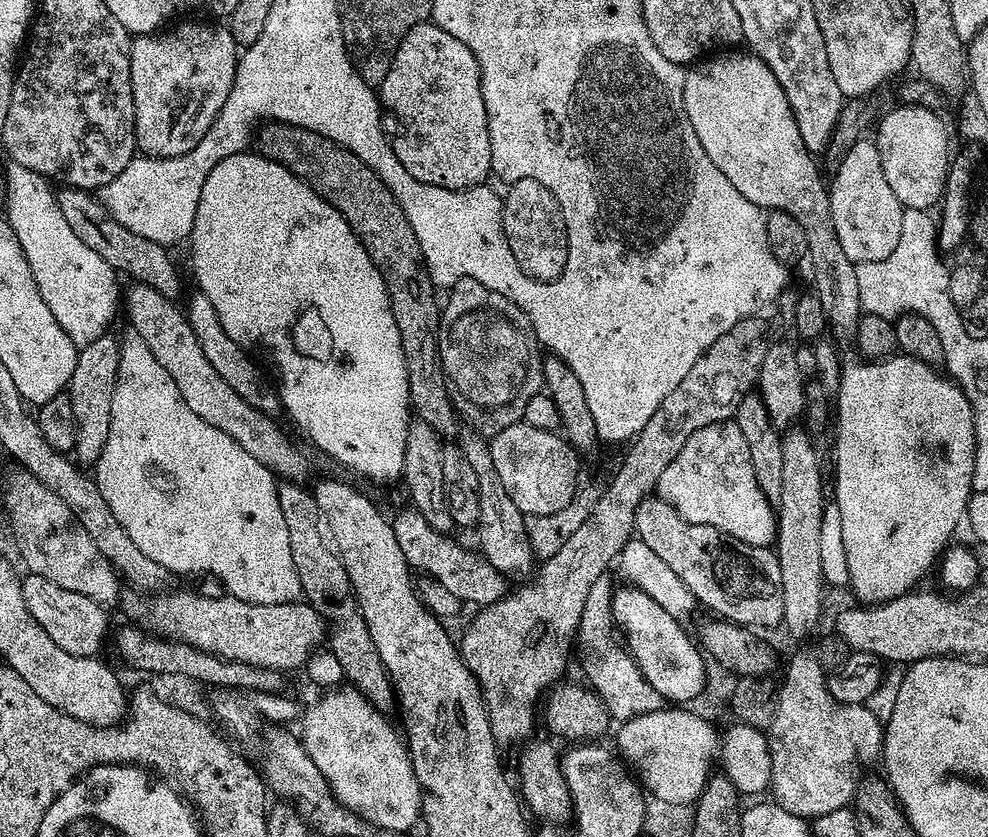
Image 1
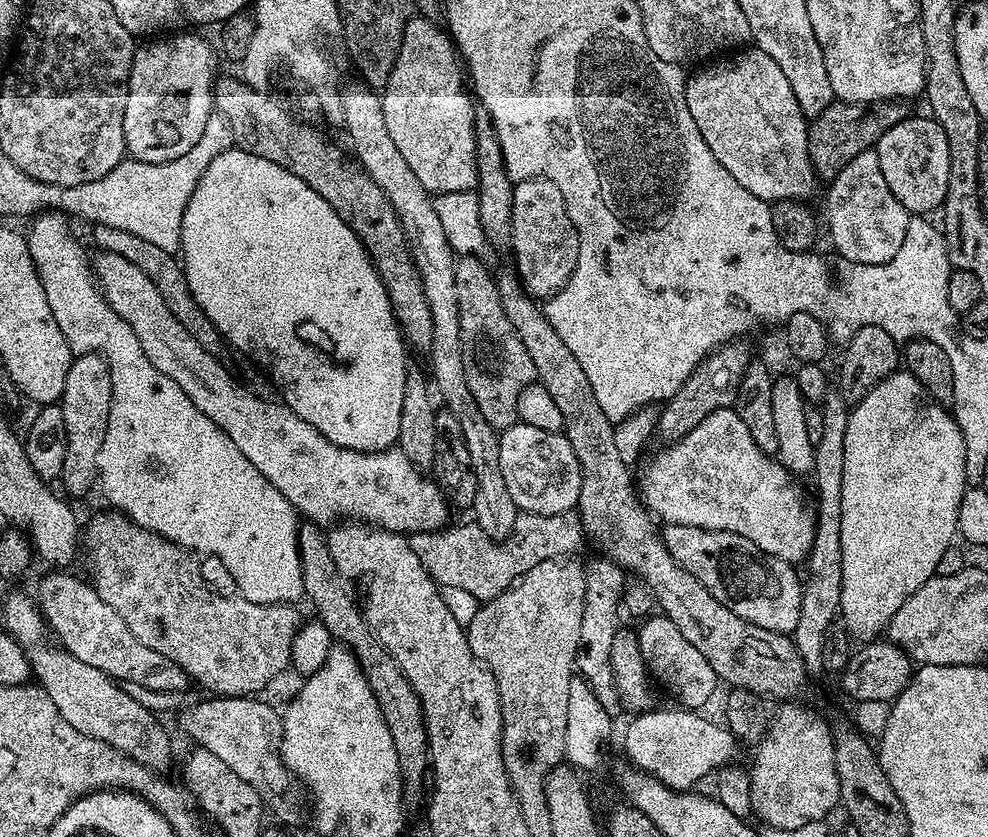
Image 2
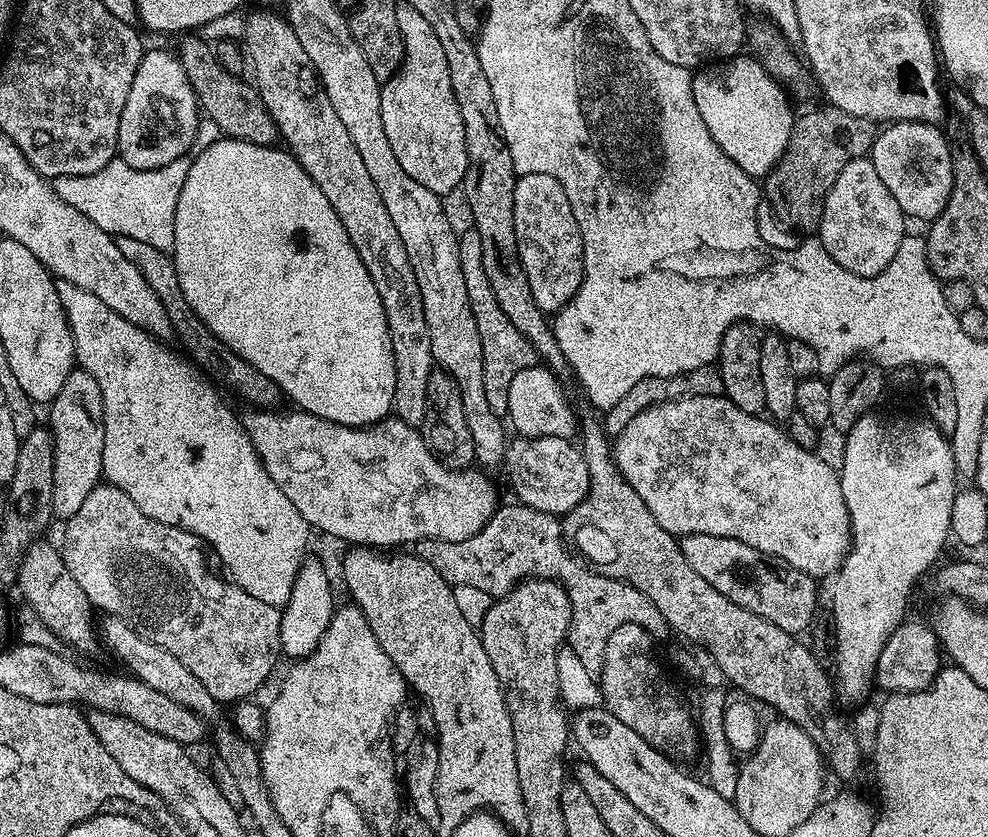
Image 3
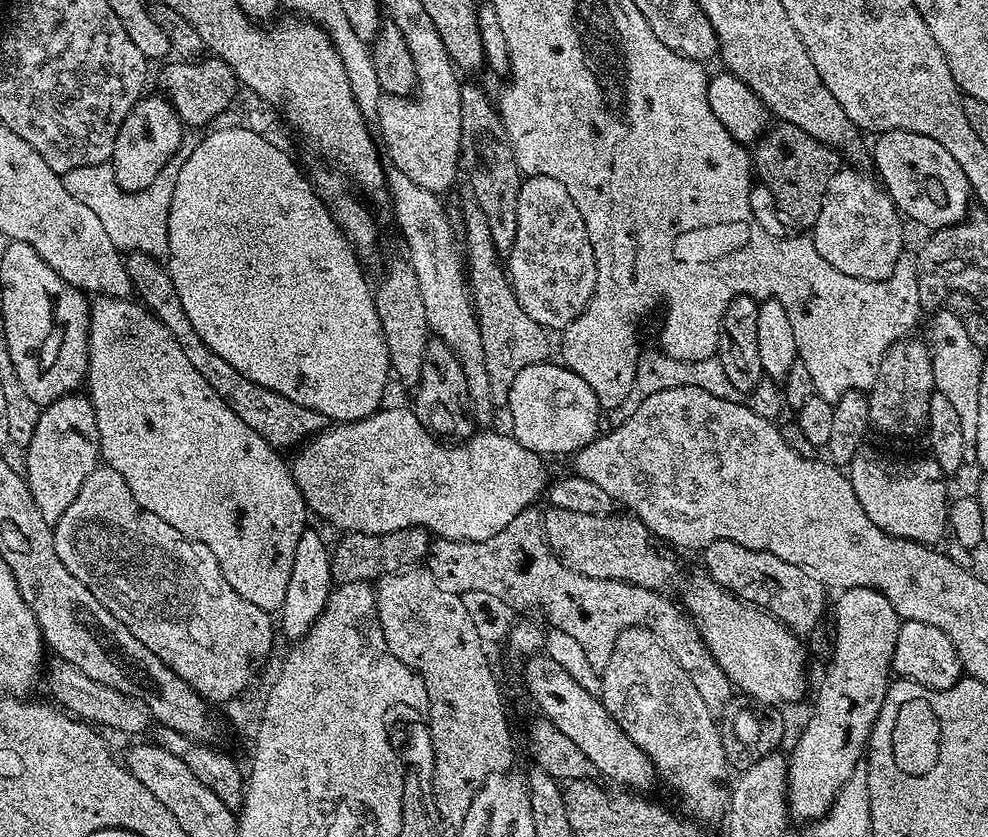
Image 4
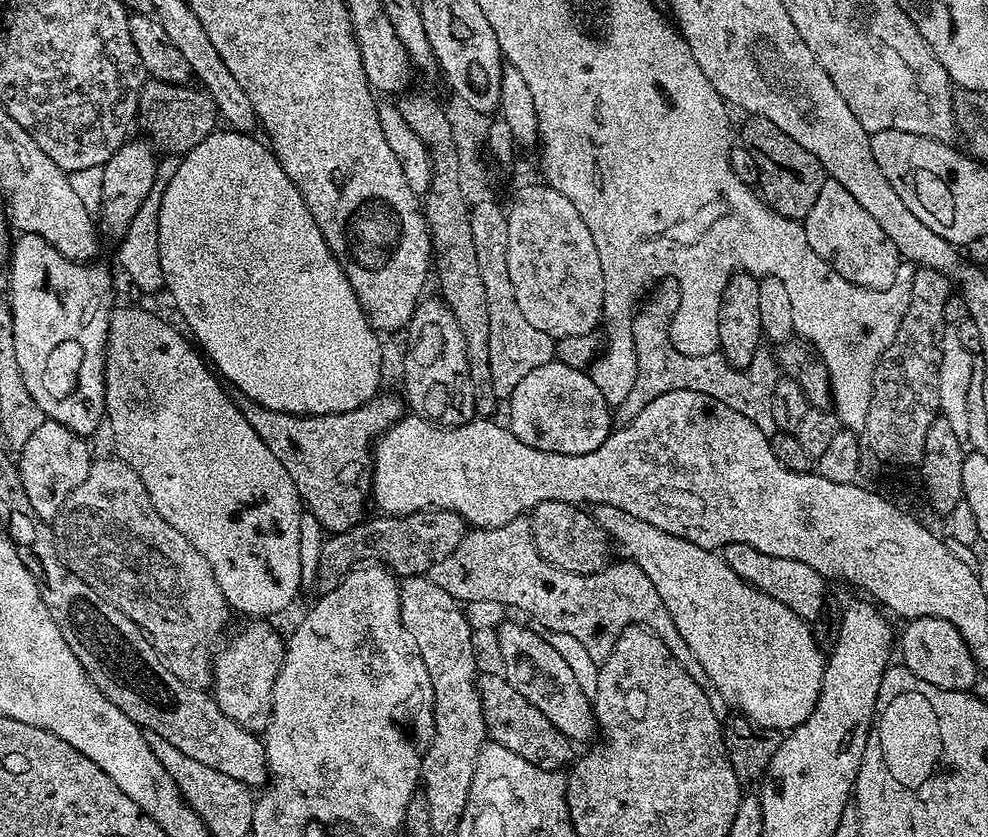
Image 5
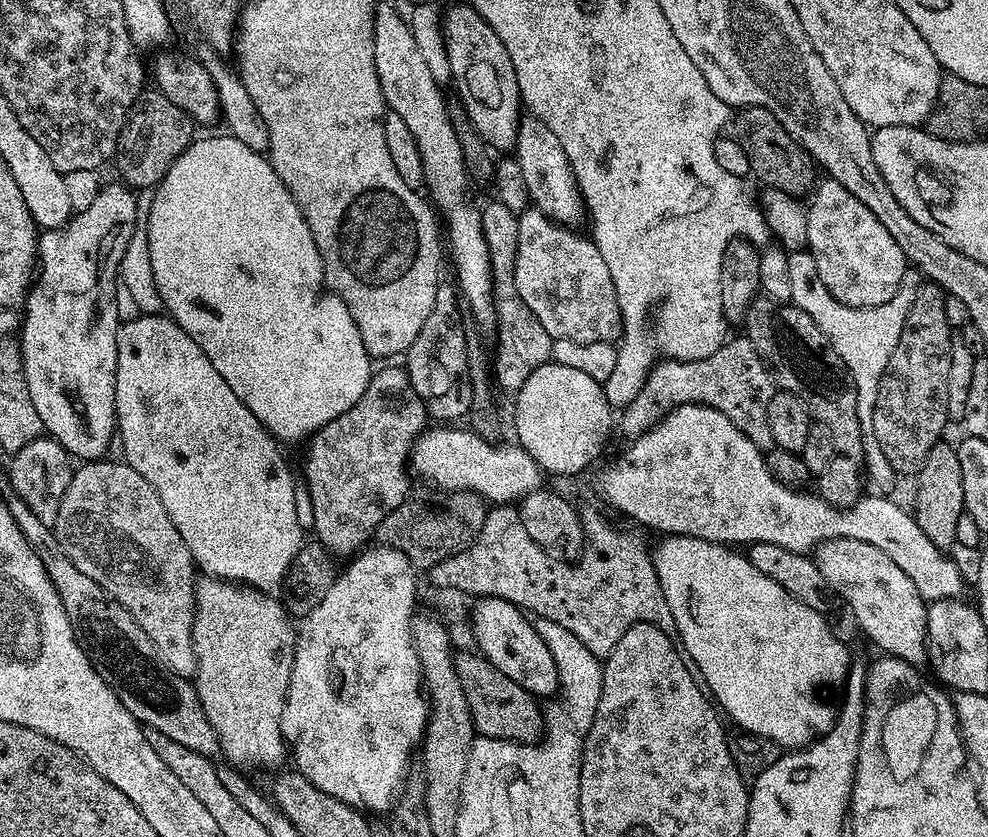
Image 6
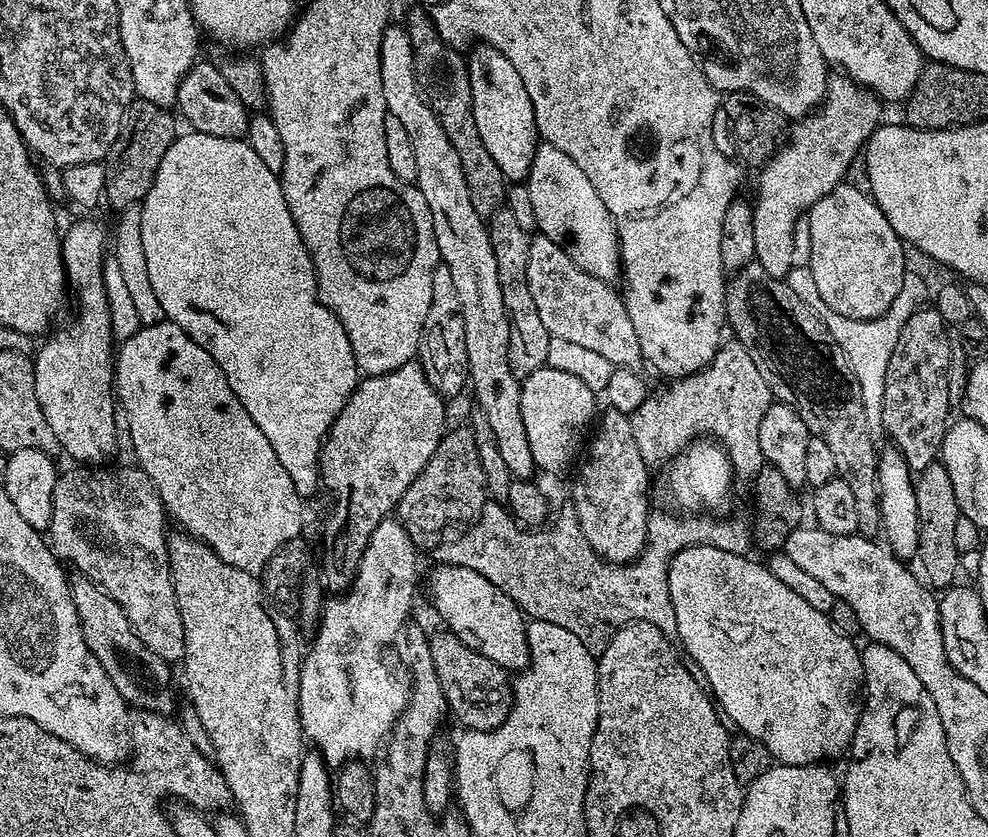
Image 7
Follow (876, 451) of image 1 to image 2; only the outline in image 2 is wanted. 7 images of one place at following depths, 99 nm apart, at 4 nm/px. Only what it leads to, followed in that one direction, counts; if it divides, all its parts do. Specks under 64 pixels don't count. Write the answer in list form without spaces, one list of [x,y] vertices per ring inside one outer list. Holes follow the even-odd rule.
[[[897,370],[885,380],[879,380],[857,404],[851,405],[846,426],[846,462],[842,466],[842,590],[840,591],[839,619],[849,637],[856,642],[872,642],[887,629],[890,618],[898,614],[902,602],[923,586],[929,578],[937,575],[940,563],[958,533],[958,506],[962,502],[962,494],[966,487],[966,442],[962,442],[962,430],[958,430],[955,415],[945,405],[936,403],[928,391],[907,370]]]

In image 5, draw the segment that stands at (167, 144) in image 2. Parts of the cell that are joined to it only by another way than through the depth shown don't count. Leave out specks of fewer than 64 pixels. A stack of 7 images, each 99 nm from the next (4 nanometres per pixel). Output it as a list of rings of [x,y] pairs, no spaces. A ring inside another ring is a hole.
[[[129,139],[102,166],[102,202],[98,224],[108,236],[123,237],[155,182],[158,156],[147,139]],[[153,152],[153,153],[152,153]],[[156,155],[156,156],[155,156]],[[104,227],[104,230],[103,230]]]

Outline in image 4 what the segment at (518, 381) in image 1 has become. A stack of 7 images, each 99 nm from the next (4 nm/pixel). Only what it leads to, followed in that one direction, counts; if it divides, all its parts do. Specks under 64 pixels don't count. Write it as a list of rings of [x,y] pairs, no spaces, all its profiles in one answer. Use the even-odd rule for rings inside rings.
[[[475,206],[464,216],[464,240],[462,236],[462,256],[466,261],[466,283],[470,289],[472,307],[476,313],[476,321],[482,334],[482,350],[486,354],[486,374],[490,374],[490,398],[493,405],[507,405],[510,398],[510,386],[514,386],[514,378],[519,372],[526,370],[526,366],[545,363],[548,356],[549,333],[541,324],[534,322],[534,318],[526,318],[526,310],[518,306],[518,298],[512,293],[512,282],[502,265],[502,254],[494,246],[490,238],[490,226],[486,223],[486,214]]]

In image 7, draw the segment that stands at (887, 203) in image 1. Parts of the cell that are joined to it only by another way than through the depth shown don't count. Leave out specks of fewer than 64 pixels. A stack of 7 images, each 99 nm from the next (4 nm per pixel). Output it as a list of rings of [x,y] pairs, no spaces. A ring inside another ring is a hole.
[[[841,182],[837,188],[830,190],[828,194],[822,197],[813,208],[808,209],[806,215],[810,222],[810,258],[806,267],[814,274],[814,283],[818,285],[818,294],[822,294],[822,302],[826,302],[826,306],[830,306],[830,310],[834,310],[846,318],[873,320],[882,314],[886,314],[886,310],[890,310],[894,298],[898,298],[898,294],[902,290],[902,282],[906,271],[906,265],[904,265],[904,251],[906,251],[906,248],[900,236],[890,226],[890,222],[886,222],[886,214],[882,214],[882,210],[877,206],[871,195],[863,187],[860,188],[851,188],[848,182]]]

